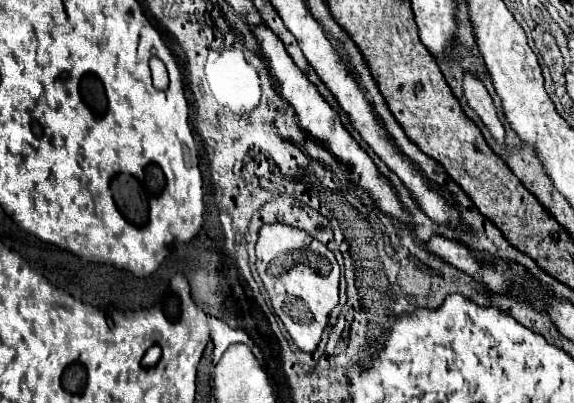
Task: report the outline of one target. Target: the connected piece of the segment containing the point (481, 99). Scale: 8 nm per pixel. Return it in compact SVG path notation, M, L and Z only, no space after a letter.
M464 73L462 93L464 93L464 99L470 105L470 109L488 127L488 131L492 133L492 137L496 139L496 143L504 143L504 135L506 135L504 133L504 125L498 119L498 113L496 113L496 107L492 103L492 97L486 91L486 87L482 85L482 81L478 77L474 77L472 73Z

